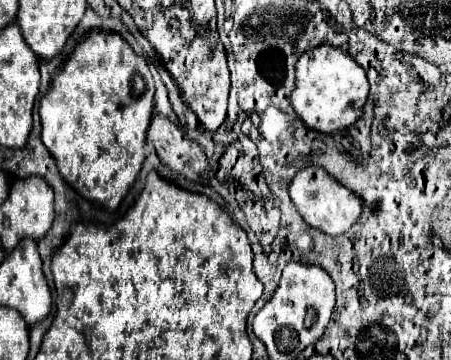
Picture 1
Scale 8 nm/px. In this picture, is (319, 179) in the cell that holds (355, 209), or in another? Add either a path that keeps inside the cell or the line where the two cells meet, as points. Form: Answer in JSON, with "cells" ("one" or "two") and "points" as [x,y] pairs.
{"cells":"one","points":[[334,198]]}

